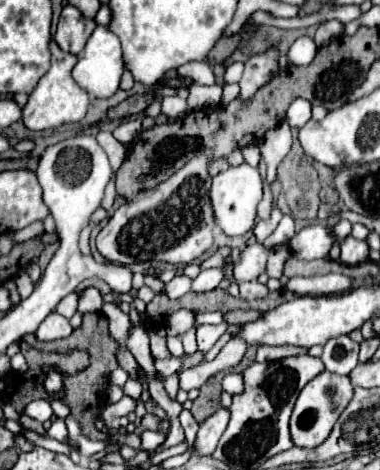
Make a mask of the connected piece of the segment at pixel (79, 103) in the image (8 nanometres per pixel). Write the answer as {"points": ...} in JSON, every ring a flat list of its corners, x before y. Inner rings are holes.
{"points":[[55,40,49,44,51,48,51,68,49,72,39,80,35,90,29,94,27,104,23,106,23,124,29,130,49,130,49,128,59,128,69,122,79,122,89,106,89,96,79,84,71,78,71,68,77,62,77,56,63,52]]}

